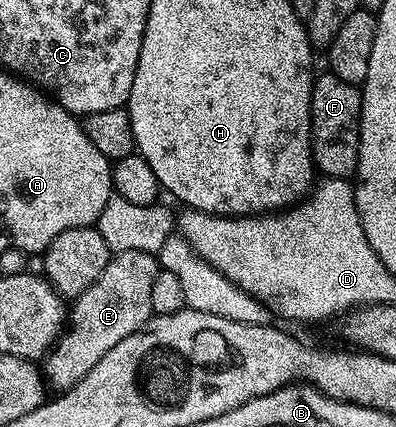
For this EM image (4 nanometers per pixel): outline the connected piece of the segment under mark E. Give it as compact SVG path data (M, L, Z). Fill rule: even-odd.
M128 250L111 255L104 274L84 294L73 297L68 308L68 327L44 357L44 379L51 389L65 390L80 382L116 342L124 342L128 334L136 334L148 323L152 315L152 281L158 271L159 257L155 253Z

